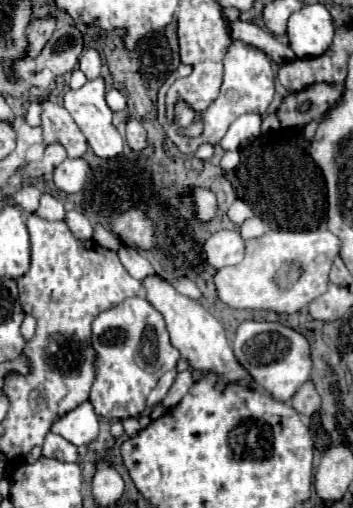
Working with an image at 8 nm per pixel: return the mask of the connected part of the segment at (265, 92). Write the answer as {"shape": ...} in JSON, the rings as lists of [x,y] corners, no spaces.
{"shape":[[[232,41],[232,45],[228,47],[226,55],[224,55],[224,81],[222,81],[222,89],[220,89],[220,95],[218,99],[200,115],[200,119],[204,121],[204,131],[200,137],[188,137],[188,135],[182,135],[176,127],[172,127],[172,123],[168,121],[166,117],[166,91],[168,87],[180,79],[180,77],[186,77],[192,73],[192,67],[190,65],[180,65],[168,79],[166,83],[160,87],[158,91],[158,121],[160,125],[164,127],[164,131],[168,133],[168,137],[174,141],[174,145],[182,151],[182,153],[194,153],[198,145],[202,143],[212,143],[212,145],[218,145],[220,139],[224,137],[226,129],[230,127],[230,123],[240,117],[240,115],[246,115],[246,113],[258,113],[258,115],[264,115],[274,99],[274,73],[272,73],[272,67],[270,67],[270,61],[268,61],[268,55],[264,51],[260,51],[258,47],[254,45],[248,45],[248,43],[242,43],[242,41]]]}

